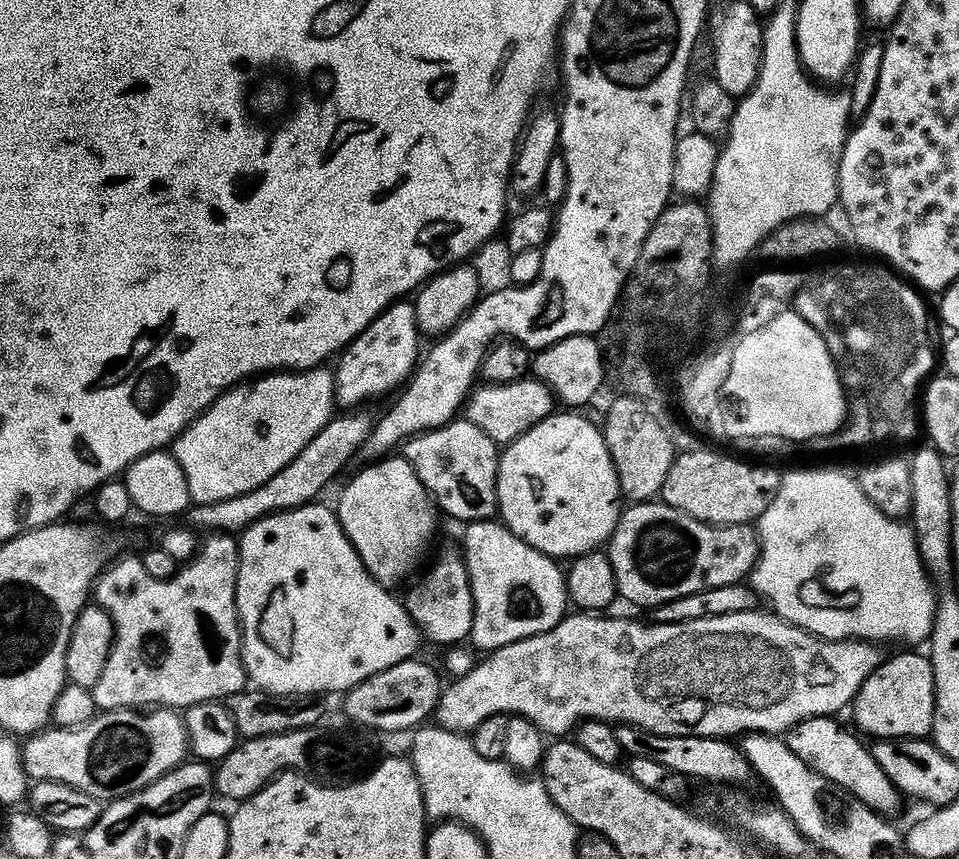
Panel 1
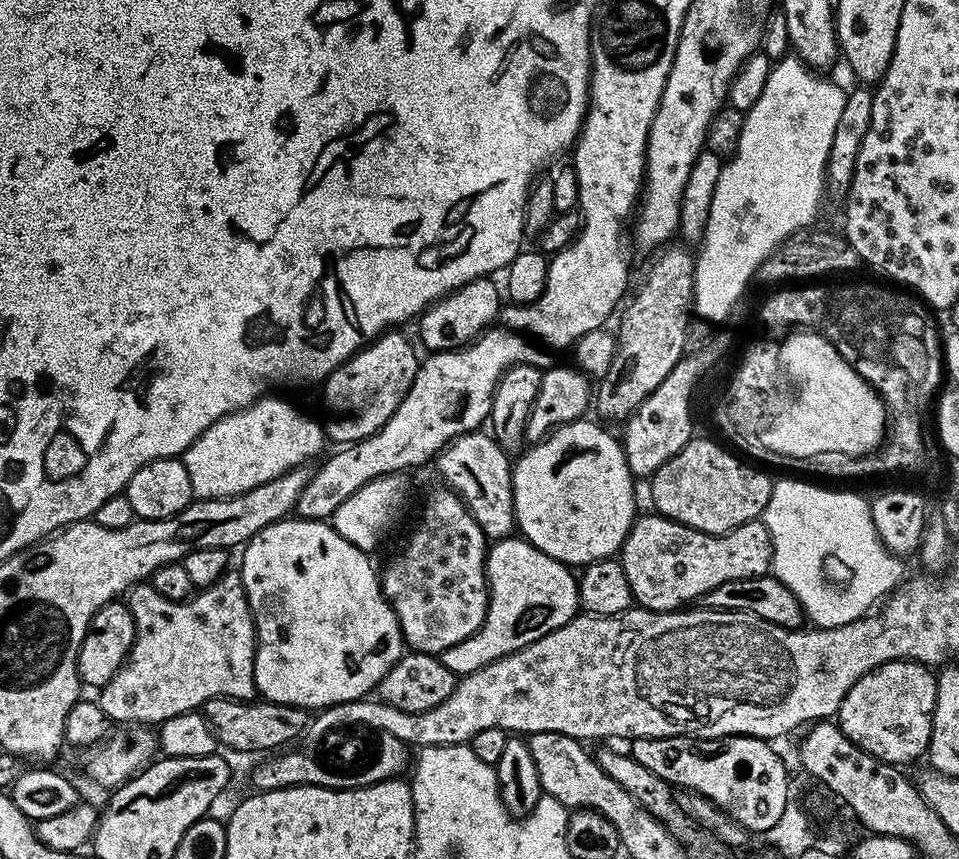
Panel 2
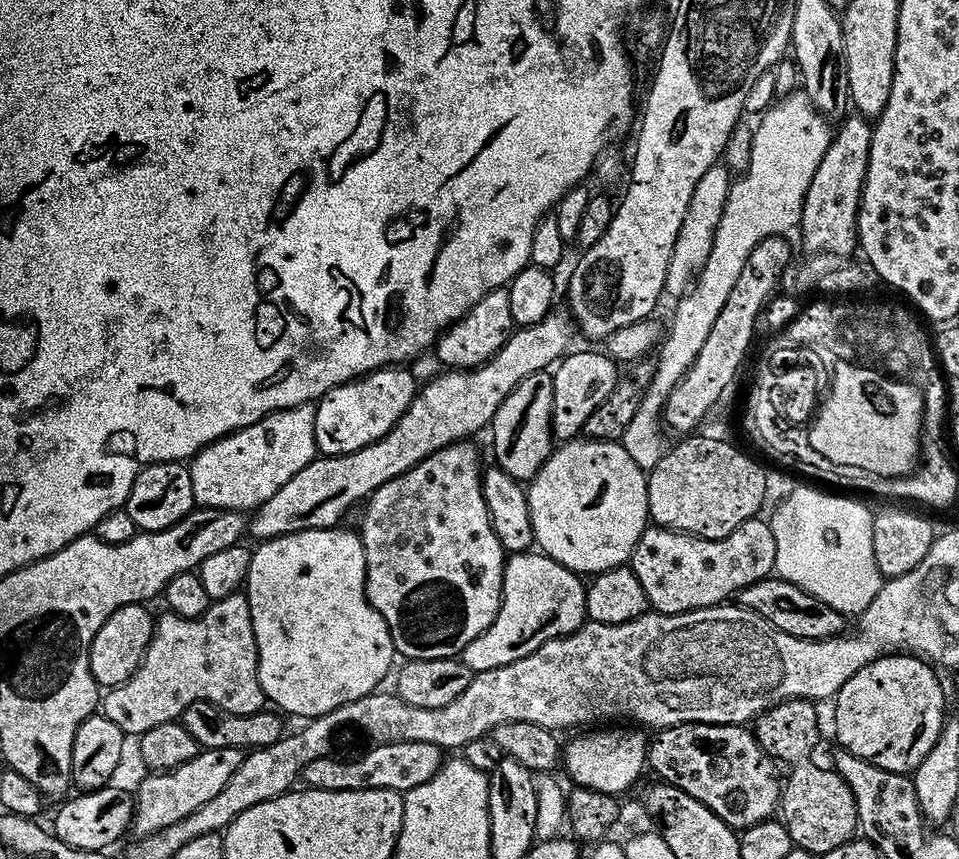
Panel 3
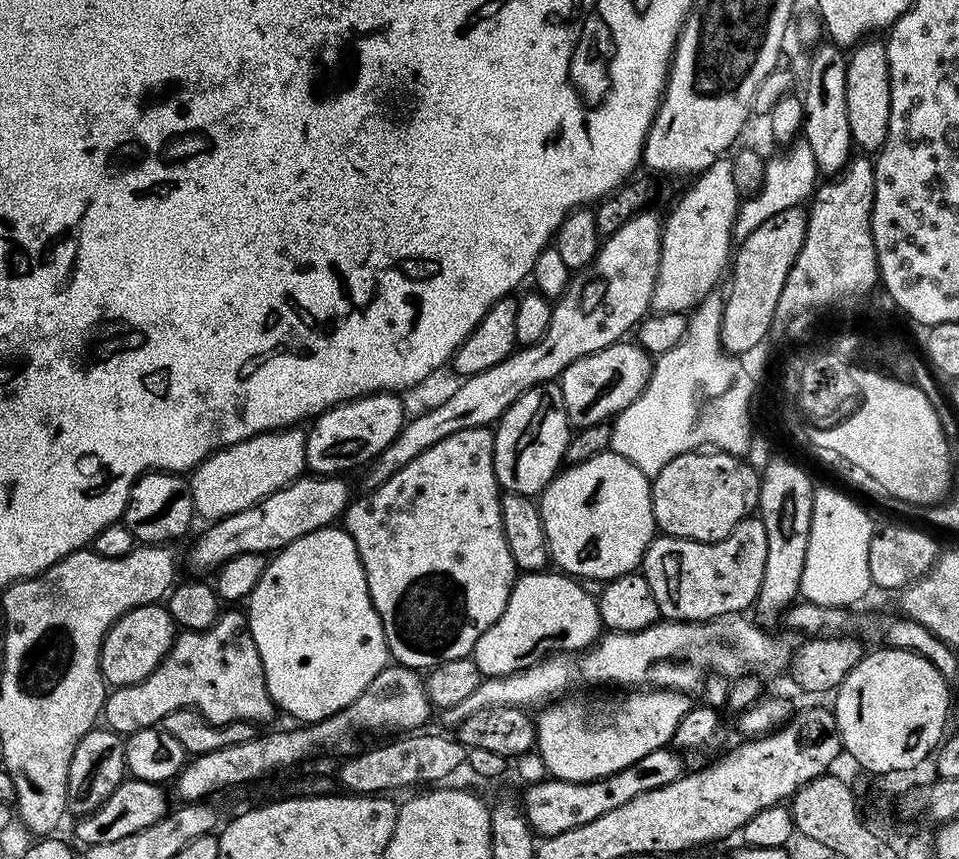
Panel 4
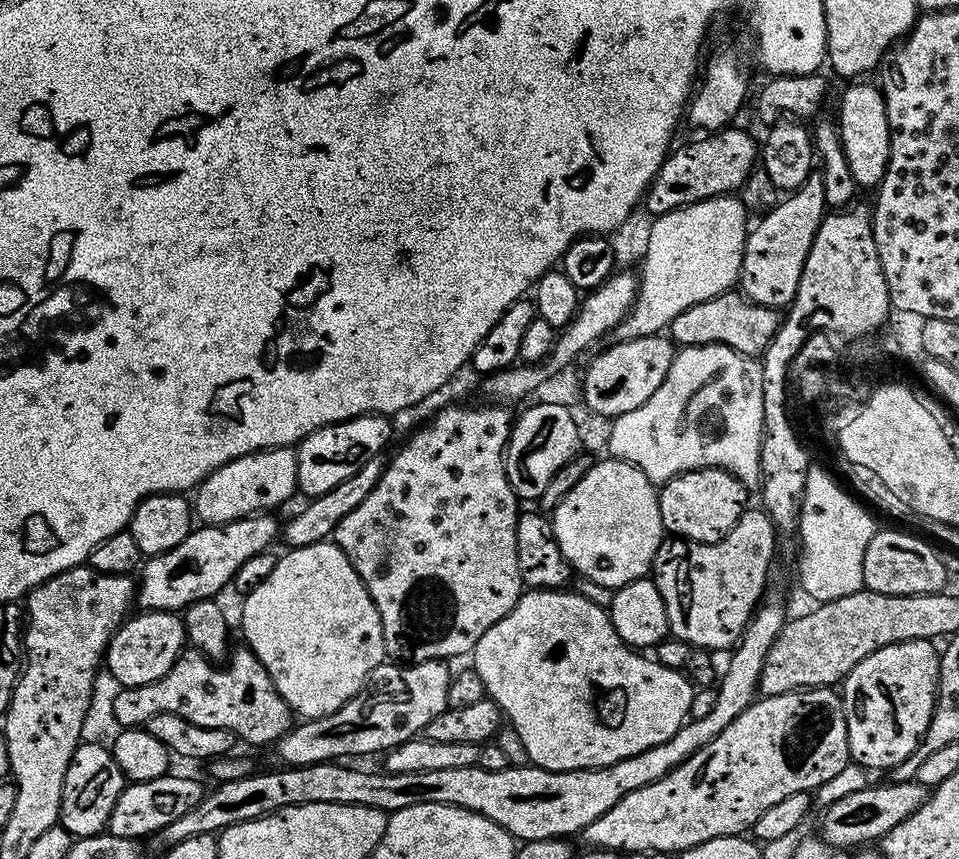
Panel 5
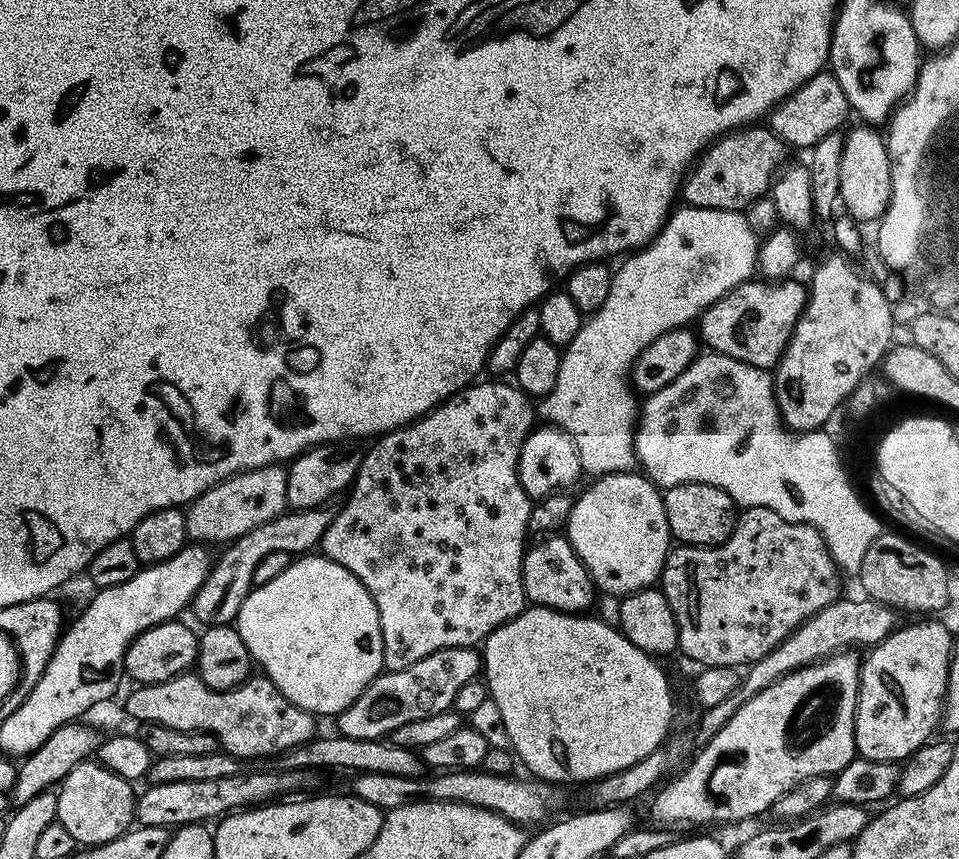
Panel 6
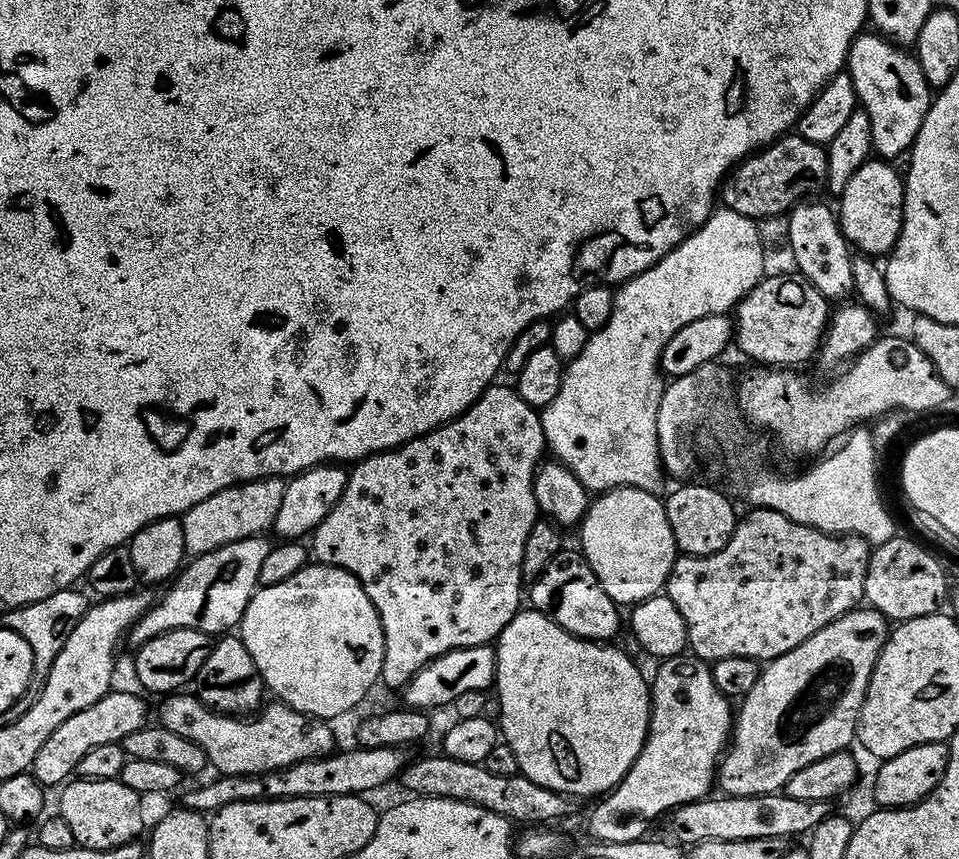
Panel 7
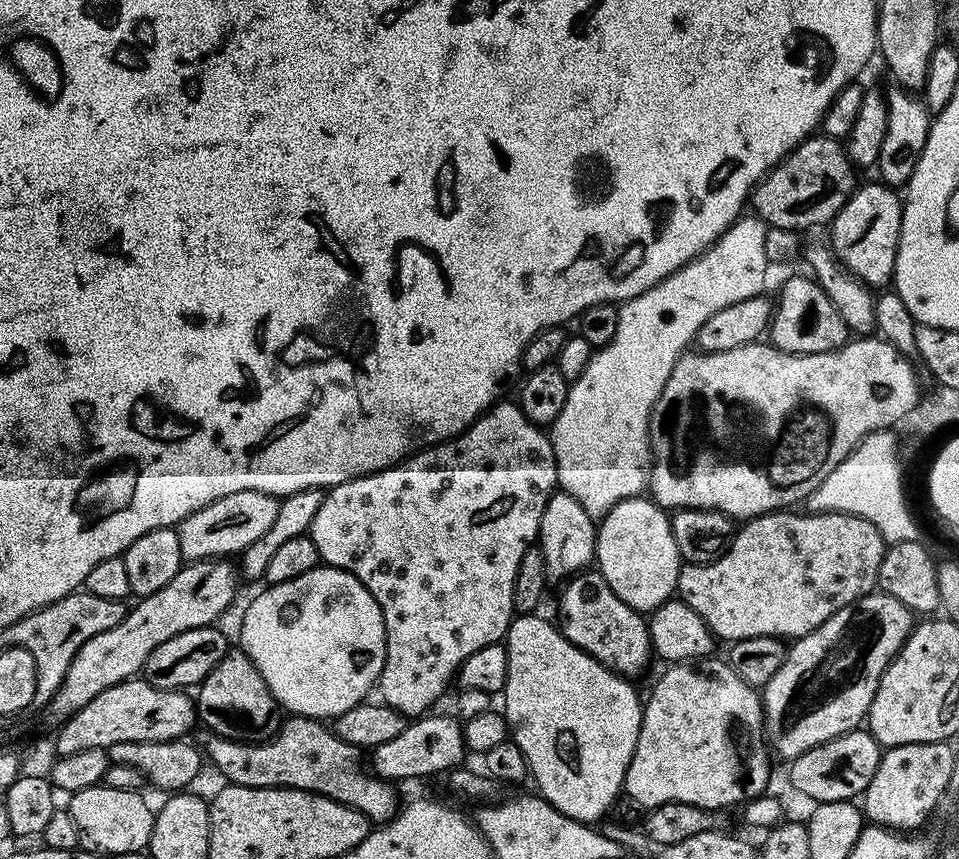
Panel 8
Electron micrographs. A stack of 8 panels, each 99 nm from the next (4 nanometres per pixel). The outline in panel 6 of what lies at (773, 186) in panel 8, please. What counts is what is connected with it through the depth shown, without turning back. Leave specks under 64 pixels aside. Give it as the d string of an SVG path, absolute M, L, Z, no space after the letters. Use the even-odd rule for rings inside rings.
M745 126L717 136L696 157L688 175L684 177L683 203L689 208L743 212L772 188L773 181L785 167L788 155L788 145L779 140L767 126Z

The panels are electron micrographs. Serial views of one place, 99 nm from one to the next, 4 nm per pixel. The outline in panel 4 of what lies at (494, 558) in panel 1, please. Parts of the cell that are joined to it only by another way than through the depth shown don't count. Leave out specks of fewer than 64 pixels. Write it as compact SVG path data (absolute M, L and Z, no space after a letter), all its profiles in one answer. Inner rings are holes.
M556 570L529 572L521 575L512 588L510 598L506 602L506 610L502 610L502 618L472 647L471 659L476 661L481 677L509 676L515 672L536 664L553 653L575 654L592 647L602 635L600 609L597 601L583 588L583 583L577 582L567 574Z

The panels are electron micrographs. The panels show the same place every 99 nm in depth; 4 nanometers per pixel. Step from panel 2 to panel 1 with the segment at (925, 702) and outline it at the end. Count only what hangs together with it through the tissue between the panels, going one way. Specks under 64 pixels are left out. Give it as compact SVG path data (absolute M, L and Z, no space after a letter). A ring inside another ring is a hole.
M900 650L897 656L881 659L880 665L870 673L866 682L852 699L850 713L856 719L855 727L865 737L877 740L901 740L902 738L927 737L934 722L934 670L930 666L927 655L916 653L916 650Z

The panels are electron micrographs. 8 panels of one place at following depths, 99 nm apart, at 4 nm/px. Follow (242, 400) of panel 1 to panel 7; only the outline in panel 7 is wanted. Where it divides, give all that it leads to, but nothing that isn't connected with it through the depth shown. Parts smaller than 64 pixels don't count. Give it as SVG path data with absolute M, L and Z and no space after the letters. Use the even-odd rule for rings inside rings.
M266 476L262 480L248 480L244 484L231 484L218 494L210 494L190 511L183 513L180 525L185 553L201 556L210 550L218 550L235 540L267 533L282 503L285 481L278 476Z

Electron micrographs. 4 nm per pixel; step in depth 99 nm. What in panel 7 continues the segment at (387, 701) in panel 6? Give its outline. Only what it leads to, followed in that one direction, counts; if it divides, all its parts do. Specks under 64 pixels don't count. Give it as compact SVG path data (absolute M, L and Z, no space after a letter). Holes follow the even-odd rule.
M492 644L459 648L434 658L422 670L418 670L402 689L403 703L409 708L432 710L432 707L440 708L443 704L451 705L458 694L466 694L466 690L488 692L495 683L496 650Z

